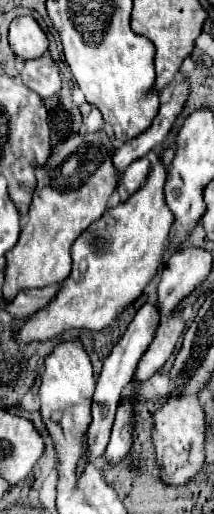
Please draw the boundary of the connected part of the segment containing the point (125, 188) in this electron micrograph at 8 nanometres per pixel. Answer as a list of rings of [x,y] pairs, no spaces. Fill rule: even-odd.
[[[146,157],[142,159],[136,159],[120,177],[120,183],[118,183],[118,195],[122,201],[126,201],[144,181],[146,181],[146,175],[150,171],[150,161]]]

